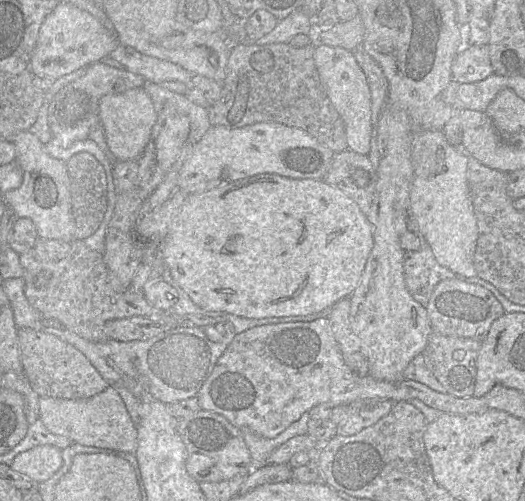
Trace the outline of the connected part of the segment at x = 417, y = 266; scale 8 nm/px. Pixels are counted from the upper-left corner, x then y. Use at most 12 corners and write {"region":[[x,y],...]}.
{"region":[[423,238],[405,251],[404,276],[424,307],[438,283],[464,278],[441,266]]}

